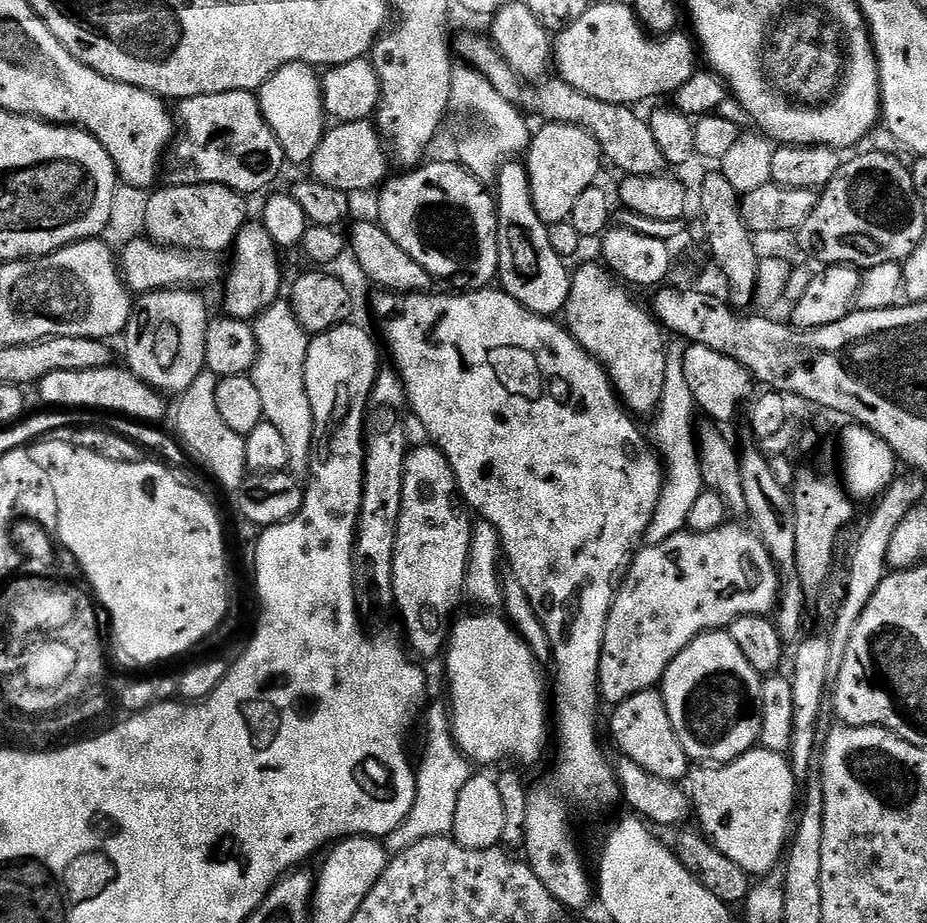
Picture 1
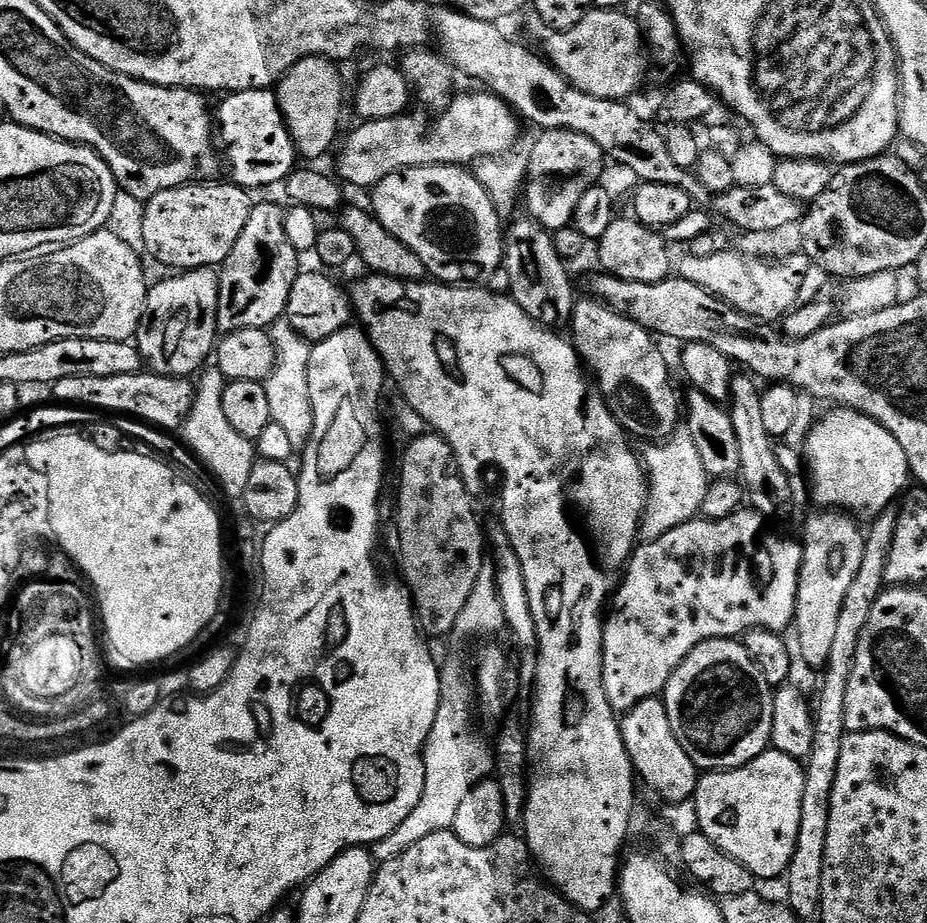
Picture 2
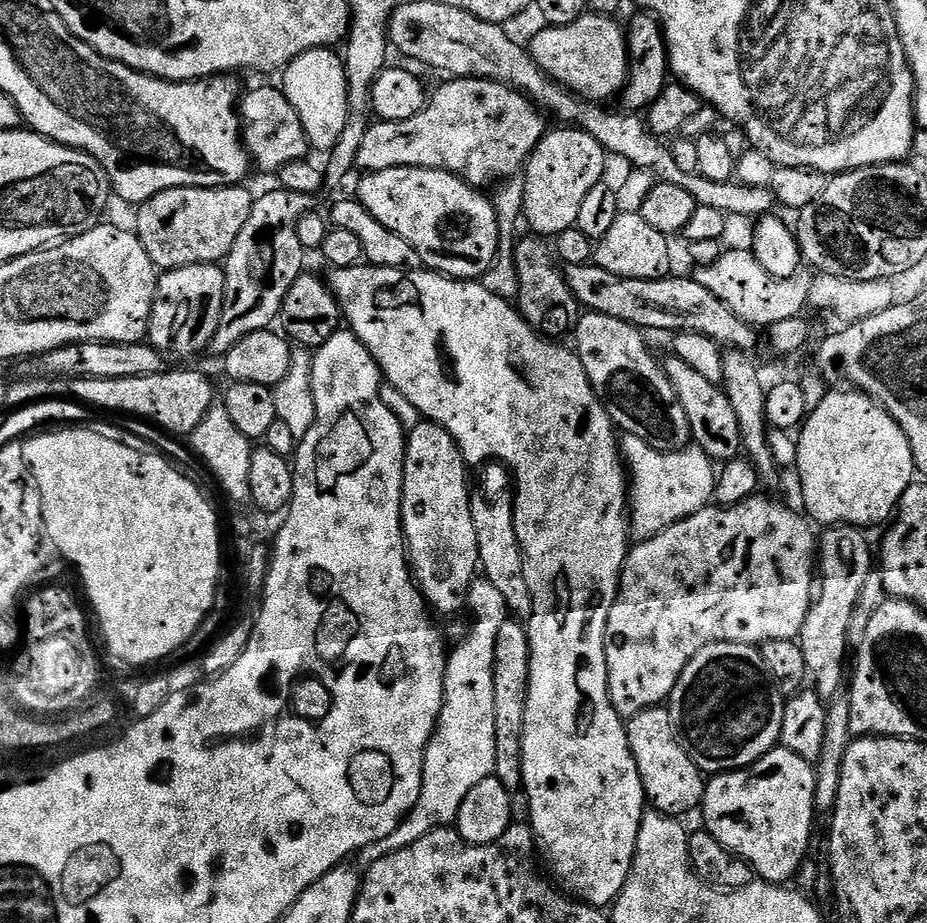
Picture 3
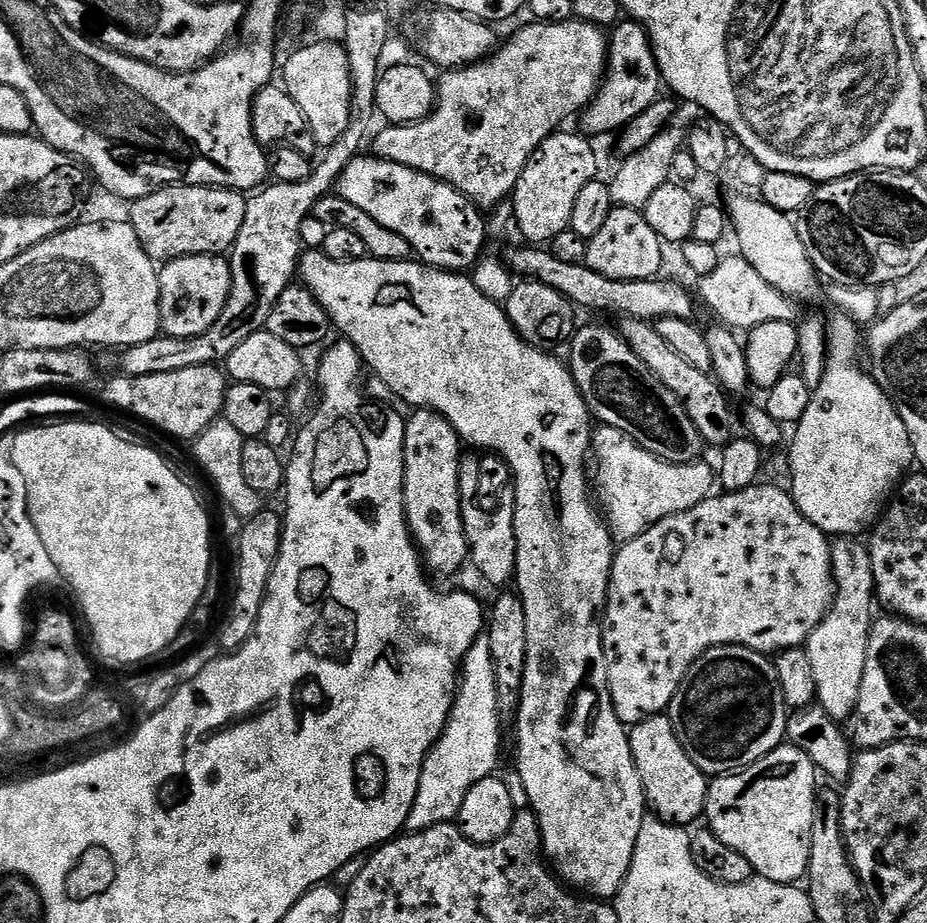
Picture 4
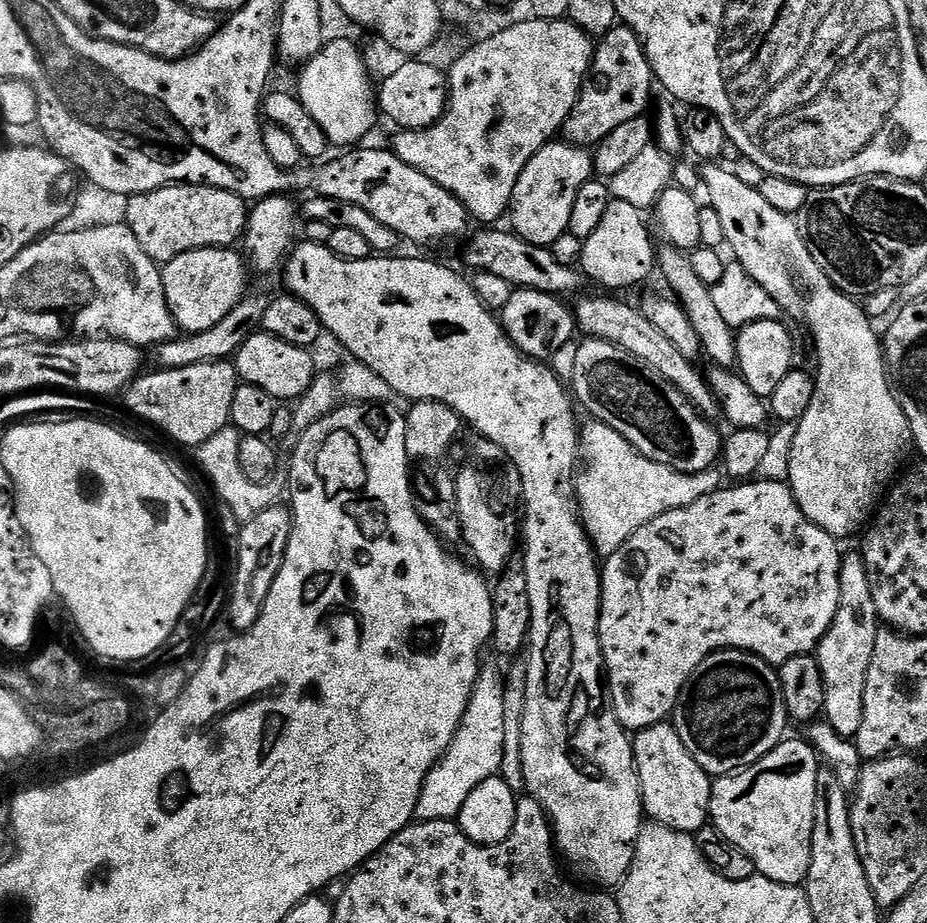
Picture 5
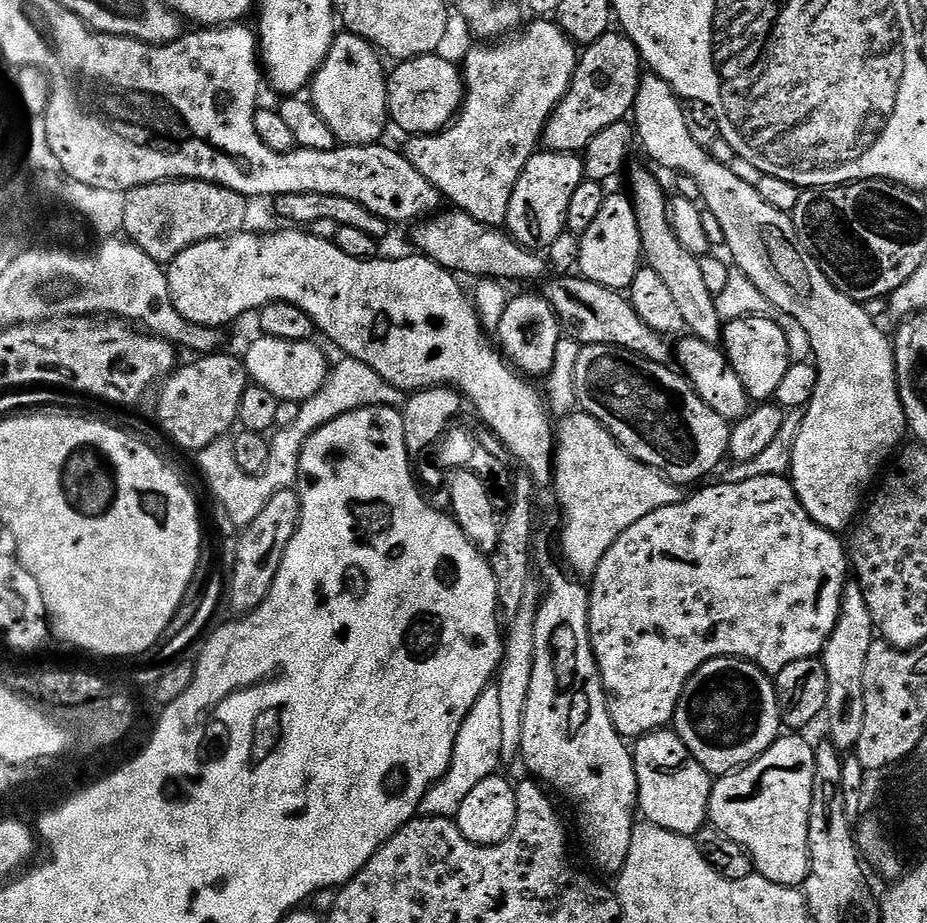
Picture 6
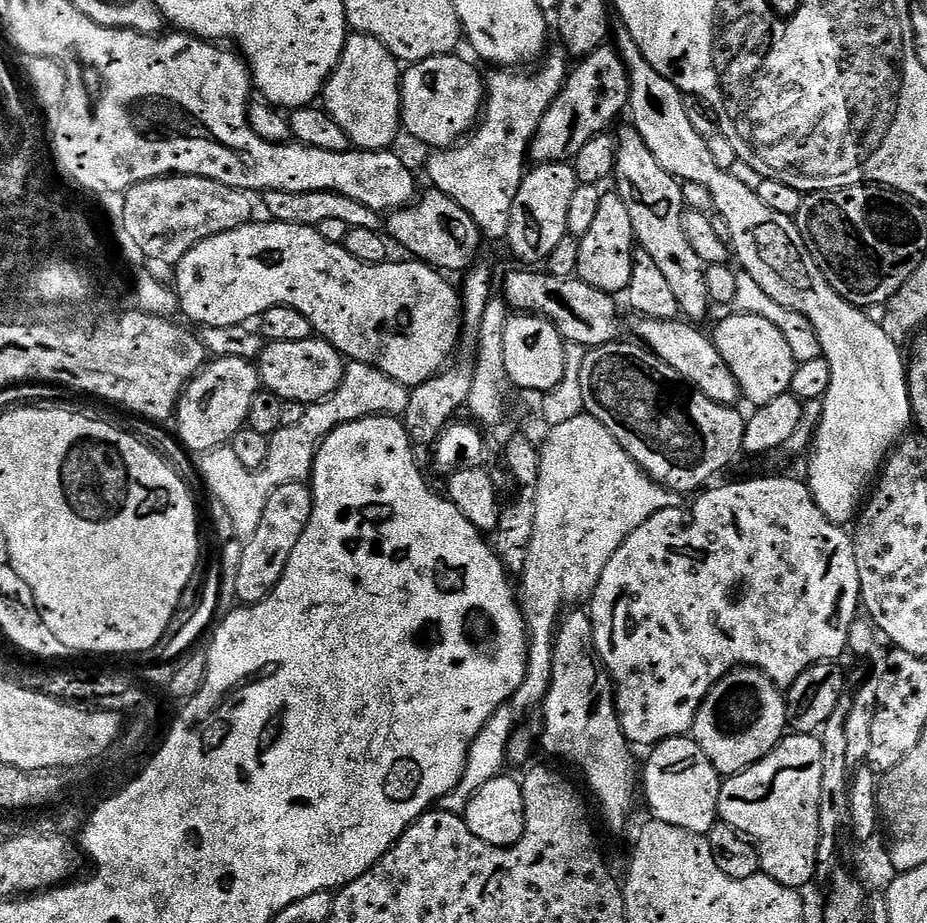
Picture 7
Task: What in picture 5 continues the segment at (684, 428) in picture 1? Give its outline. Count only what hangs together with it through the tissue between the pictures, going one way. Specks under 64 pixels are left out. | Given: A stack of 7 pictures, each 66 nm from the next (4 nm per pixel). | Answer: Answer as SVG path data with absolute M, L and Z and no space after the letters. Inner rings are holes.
M589 419L587 423L578 432L578 456L582 463L574 477L574 487L580 522L597 557L612 556L639 528L654 522L654 518L690 506L721 487L721 473L715 467L704 472L679 472L646 458L600 420Z

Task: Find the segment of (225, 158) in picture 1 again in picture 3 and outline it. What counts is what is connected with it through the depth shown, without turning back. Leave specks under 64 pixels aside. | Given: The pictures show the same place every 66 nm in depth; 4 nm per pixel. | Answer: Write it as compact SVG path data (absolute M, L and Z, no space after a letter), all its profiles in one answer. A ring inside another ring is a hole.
M279 87L245 91L238 111L244 149L248 151L251 163L255 167L257 164L262 171L276 174L282 166L295 160L303 160L309 155L307 152L310 152L310 145L306 138L306 130L302 130L302 122L298 122L294 106L290 106Z

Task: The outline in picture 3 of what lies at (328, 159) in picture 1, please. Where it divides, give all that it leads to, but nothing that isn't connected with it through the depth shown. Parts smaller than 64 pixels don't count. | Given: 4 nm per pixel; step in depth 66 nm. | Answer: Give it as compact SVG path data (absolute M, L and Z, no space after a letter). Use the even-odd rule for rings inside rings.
M448 78L443 82L445 84L433 96L431 93L424 108L414 114L414 118L380 120L368 127L362 144L358 146L356 168L364 172L391 168L437 168L462 178L477 190L487 189L487 184L495 185L517 175L546 134L546 128L540 125L542 116L536 105L521 92L496 80Z

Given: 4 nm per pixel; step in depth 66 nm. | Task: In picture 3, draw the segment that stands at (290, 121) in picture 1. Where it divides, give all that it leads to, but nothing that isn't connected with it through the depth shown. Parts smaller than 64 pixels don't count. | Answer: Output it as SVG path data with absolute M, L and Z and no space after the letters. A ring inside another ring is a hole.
M315 48L298 54L283 69L284 96L294 106L298 114L298 122L302 122L302 130L306 130L306 138L313 149L321 154L331 152L332 147L342 138L342 130L346 130L348 117L348 83L344 61L339 55L335 56L332 48Z

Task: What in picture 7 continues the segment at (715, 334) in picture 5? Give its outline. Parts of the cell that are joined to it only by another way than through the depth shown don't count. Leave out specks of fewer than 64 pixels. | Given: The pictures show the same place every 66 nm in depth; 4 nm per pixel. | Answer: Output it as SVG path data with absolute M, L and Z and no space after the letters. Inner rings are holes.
M625 126L621 132L615 133L616 137L616 171L614 173L614 188L620 193L622 202L626 202L626 210L630 210L630 222L634 226L637 245L650 258L654 258L654 263L662 270L666 277L666 282L670 285L674 298L678 298L680 316L689 322L704 322L710 309L707 290L706 265L698 254L694 254L694 249L690 247L690 242L686 242L686 230L684 229L684 213L686 205L684 195L680 189L681 181L670 175L662 166L658 166L658 158L650 154L650 146L642 142L642 134L631 126Z

